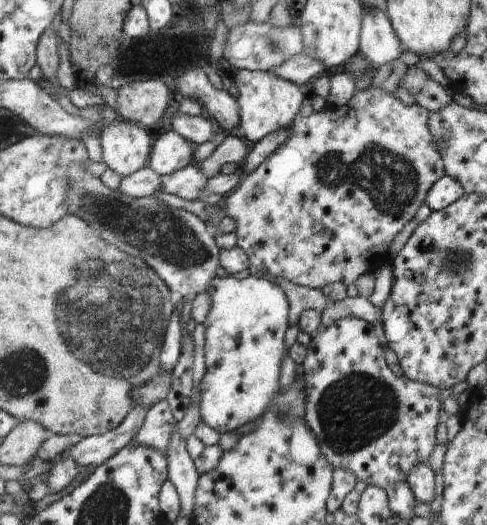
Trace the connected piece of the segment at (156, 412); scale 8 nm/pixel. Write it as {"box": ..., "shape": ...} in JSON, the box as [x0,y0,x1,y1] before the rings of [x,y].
{"box":[133,400,177,456],"shape":[[[166,400],[156,402],[148,408],[144,425],[133,441],[153,447],[166,456],[171,431],[177,422]]]}

